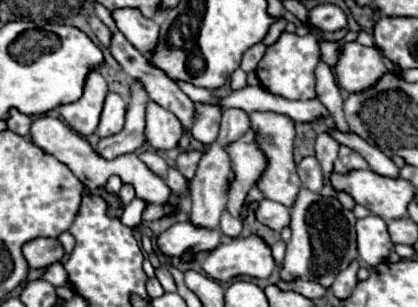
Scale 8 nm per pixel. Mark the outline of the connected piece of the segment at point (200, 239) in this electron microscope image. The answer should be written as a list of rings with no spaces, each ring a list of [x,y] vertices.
[[[175,223],[157,235],[157,251],[165,257],[181,257],[183,253],[207,253],[221,243],[221,235],[211,229],[199,229],[191,223]]]

